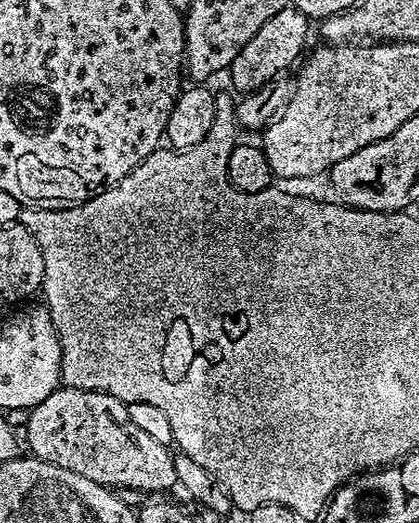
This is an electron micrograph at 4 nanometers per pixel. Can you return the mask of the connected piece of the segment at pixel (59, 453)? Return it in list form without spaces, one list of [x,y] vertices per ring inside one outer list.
[[[58,385],[31,407],[27,417],[25,438],[34,458],[75,472],[100,486],[140,490],[145,496],[157,496],[160,490],[178,485],[170,447],[151,440],[131,420],[128,405],[102,390]]]

